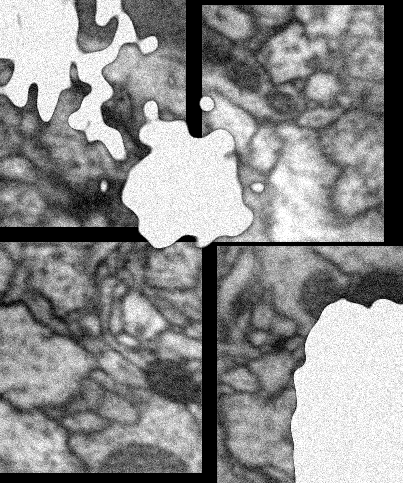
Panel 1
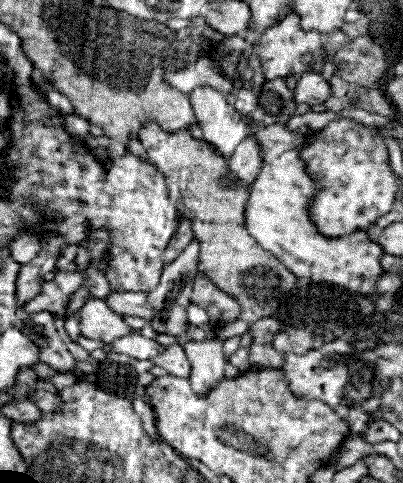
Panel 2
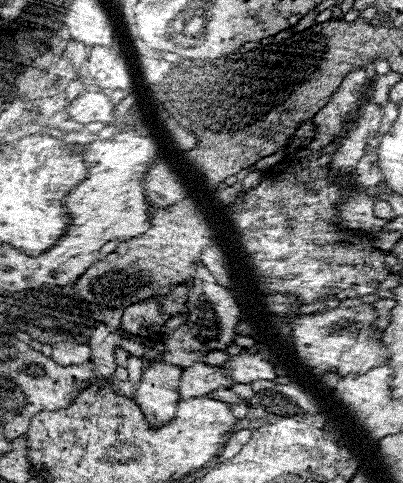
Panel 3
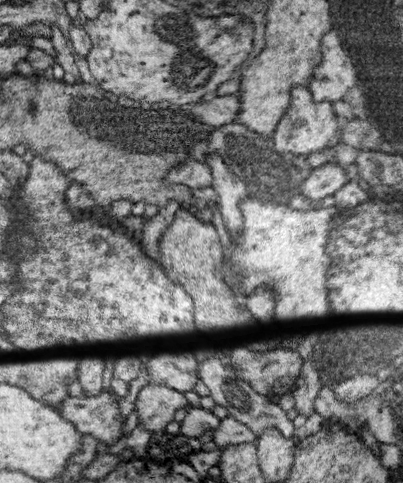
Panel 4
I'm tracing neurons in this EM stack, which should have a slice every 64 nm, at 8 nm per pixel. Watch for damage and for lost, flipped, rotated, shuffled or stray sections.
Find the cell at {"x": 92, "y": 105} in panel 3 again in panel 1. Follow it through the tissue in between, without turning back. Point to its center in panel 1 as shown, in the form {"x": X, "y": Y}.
{"x": 321, "y": 86}

